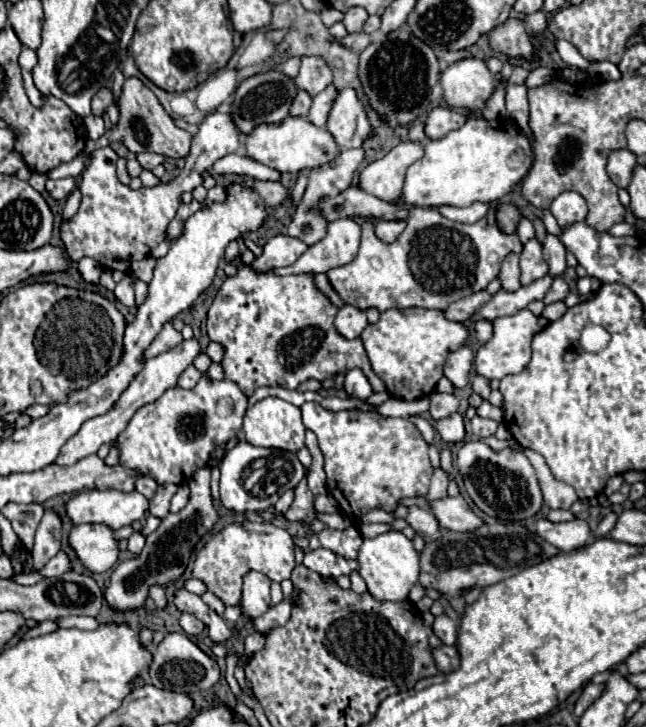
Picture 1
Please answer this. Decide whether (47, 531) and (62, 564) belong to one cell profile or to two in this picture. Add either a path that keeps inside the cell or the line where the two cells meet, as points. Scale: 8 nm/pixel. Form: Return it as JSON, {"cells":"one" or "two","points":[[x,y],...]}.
{"cells":"two","points":[[38,571],[40,570],[40,568],[43,568],[52,558],[54,558],[54,556],[56,556],[56,554],[58,554],[59,551],[61,551]]}

